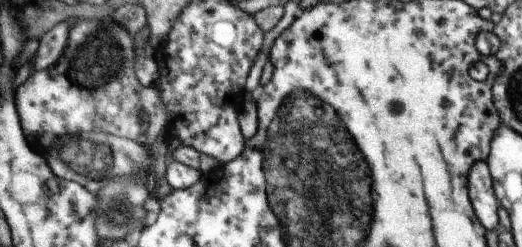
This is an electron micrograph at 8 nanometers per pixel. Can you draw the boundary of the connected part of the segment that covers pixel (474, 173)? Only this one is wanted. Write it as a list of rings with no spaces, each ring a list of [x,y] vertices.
[[[475,162],[471,166],[471,174],[467,174],[467,182],[471,182],[471,202],[475,202],[475,214],[479,214],[479,222],[483,222],[485,230],[495,230],[499,224],[497,196],[493,196],[493,178],[487,172],[485,162]]]

